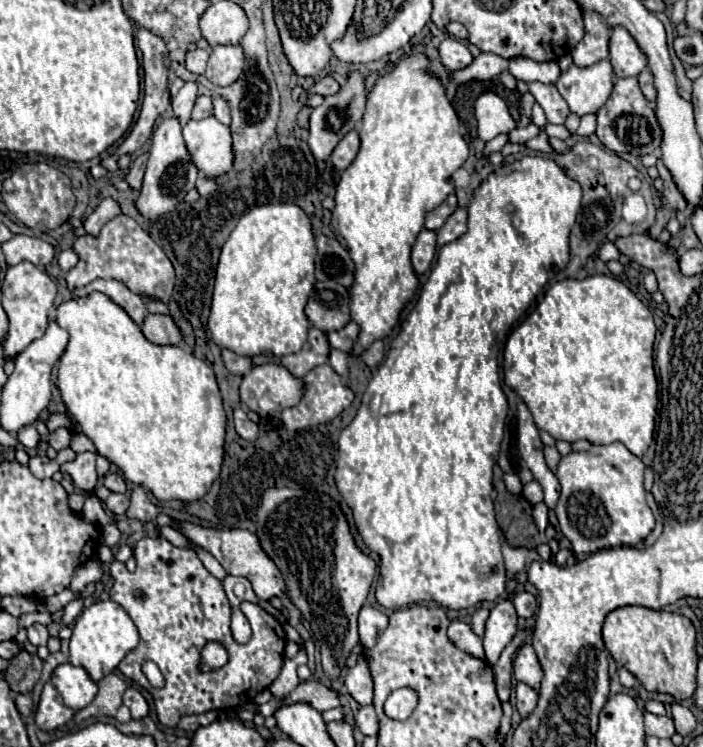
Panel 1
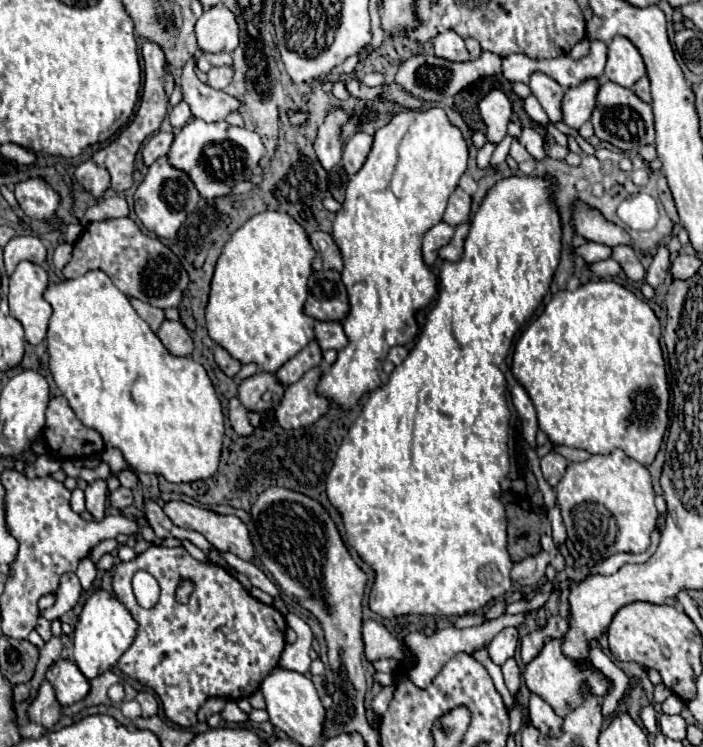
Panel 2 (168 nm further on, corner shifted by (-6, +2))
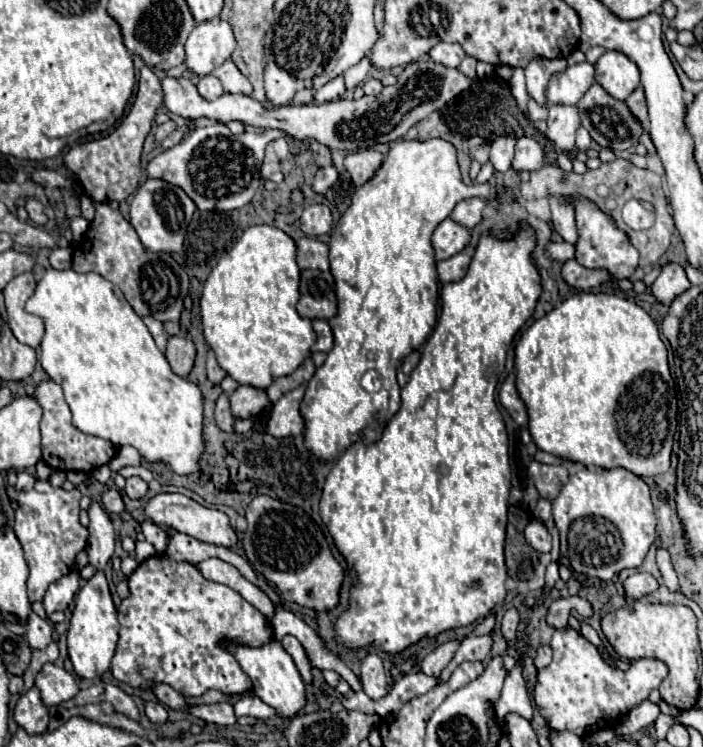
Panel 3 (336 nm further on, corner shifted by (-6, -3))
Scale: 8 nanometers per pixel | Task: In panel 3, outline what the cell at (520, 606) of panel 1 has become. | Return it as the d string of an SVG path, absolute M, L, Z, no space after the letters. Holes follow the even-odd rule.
M541 645L537 649L537 657L533 659L535 669L543 669L545 665L549 665L549 661L551 661L551 647L549 645Z

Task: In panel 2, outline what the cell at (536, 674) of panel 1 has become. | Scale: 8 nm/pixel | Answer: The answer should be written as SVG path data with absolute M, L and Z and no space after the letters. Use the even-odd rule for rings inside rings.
M553 638L553 640L547 640L541 648L541 652L525 666L525 682L529 686L529 690L537 696L541 696L559 716L565 716L571 708L575 708L577 704L581 704L581 688L583 686L589 686L593 694L597 696L603 696L611 690L611 684L609 680L599 672L595 670L593 666L579 666L575 664L573 660L569 660L567 656L561 654L561 640Z

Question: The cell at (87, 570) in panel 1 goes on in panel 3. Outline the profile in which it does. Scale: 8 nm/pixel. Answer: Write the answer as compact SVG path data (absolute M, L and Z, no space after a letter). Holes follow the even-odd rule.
M71 571L65 577L57 579L53 585L49 585L49 589L43 597L43 607L45 607L47 615L51 615L55 611L65 611L71 605L77 589L79 589L79 573L77 571Z

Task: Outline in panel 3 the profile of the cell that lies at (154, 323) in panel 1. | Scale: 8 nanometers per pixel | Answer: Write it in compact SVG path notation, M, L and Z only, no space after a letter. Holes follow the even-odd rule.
M169 337L165 357L175 375L187 377L195 361L195 343L185 337Z

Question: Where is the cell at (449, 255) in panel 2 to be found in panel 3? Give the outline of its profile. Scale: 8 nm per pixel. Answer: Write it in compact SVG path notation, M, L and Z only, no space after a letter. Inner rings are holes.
M457 253L455 257L451 259L445 259L445 261L439 261L437 263L437 273L439 273L439 281L441 283L451 283L451 281L459 281L461 277L465 277L467 273L467 267L469 267L469 257L467 253Z

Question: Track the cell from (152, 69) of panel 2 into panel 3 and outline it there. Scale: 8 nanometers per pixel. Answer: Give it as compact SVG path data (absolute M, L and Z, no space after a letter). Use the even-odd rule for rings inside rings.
M143 67L139 71L139 83L137 83L137 95L135 101L125 115L125 119L115 127L105 137L91 139L85 143L79 143L71 147L63 155L63 163L67 165L67 171L79 181L81 189L85 189L87 197L95 197L97 203L107 203L107 201L125 201L129 195L135 193L141 177L141 149L143 141L153 125L155 111L163 103L163 91L161 91L161 81L153 73L151 67Z

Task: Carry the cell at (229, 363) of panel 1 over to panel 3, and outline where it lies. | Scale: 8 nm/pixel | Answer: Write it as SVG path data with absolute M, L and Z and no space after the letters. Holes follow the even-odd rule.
M209 351L209 353L207 353L207 377L209 377L209 381L211 381L211 383L219 383L225 375L227 375L227 373L225 373L225 371L217 365L217 361L215 361L215 353Z

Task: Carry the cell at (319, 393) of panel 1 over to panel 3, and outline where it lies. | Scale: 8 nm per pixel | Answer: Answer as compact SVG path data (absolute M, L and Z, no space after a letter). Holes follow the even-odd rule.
M305 383L297 389L285 393L271 409L267 421L267 433L273 437L295 437L303 433L303 417L299 413L299 403L305 393Z

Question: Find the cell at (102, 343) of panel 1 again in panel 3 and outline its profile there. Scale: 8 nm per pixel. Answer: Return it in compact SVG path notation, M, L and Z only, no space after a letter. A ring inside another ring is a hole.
M47 269L43 273L43 277L37 281L37 287L35 287L35 293L27 299L27 305L25 305L25 311L27 313L33 313L33 315L39 315L45 323L45 335L41 339L41 365L43 369L47 371L47 375L59 383L63 387L63 393L65 393L65 399L67 399L67 405L71 407L71 413L73 413L73 425L87 433L87 435L95 435L95 437L101 437L101 439L107 439L111 441L115 447L123 447L123 445L131 445L135 449L139 449L139 453L143 455L143 459L147 461L161 461L161 463L167 463L175 473L179 475L189 475L193 471L197 471L197 465L199 465L199 459L201 459L201 453L203 453L203 395L199 391L199 387L179 375L175 375L165 359L165 355L157 349L151 333L147 331L143 319L131 309L131 305L127 303L127 299L123 297L123 293L111 283L107 281L105 277L97 275L97 273L77 273L73 269L65 269L65 271L57 271L57 269Z

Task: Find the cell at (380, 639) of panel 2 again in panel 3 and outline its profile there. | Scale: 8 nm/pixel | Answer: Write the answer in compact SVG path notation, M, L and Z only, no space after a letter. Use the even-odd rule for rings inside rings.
M369 653L363 661L361 661L361 683L363 683L363 691L371 697L371 699L381 699L387 693L387 677L385 677L385 669L381 659L375 653Z

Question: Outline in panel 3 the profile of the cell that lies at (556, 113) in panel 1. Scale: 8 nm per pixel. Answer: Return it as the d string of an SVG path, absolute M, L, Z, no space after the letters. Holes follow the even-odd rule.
M537 57L525 67L527 91L539 105L545 103L545 89L547 89L549 77L557 71L563 71L565 67L567 67L565 59L545 59L545 57Z

